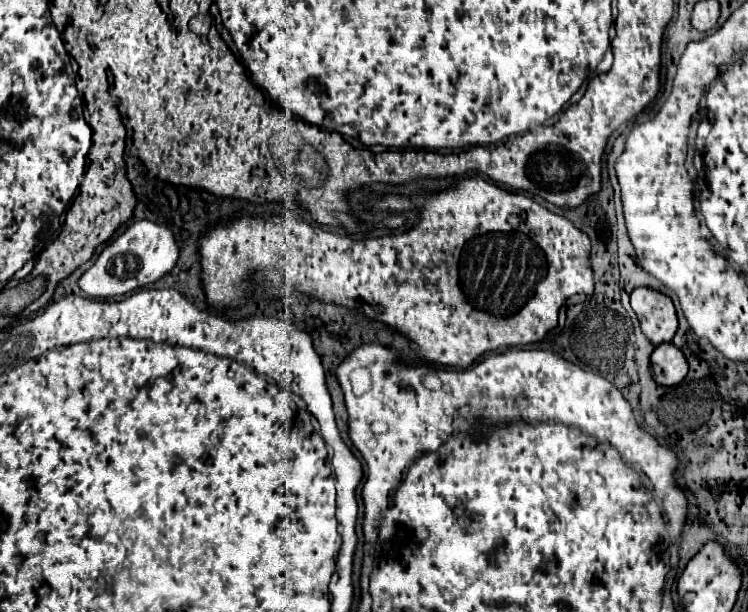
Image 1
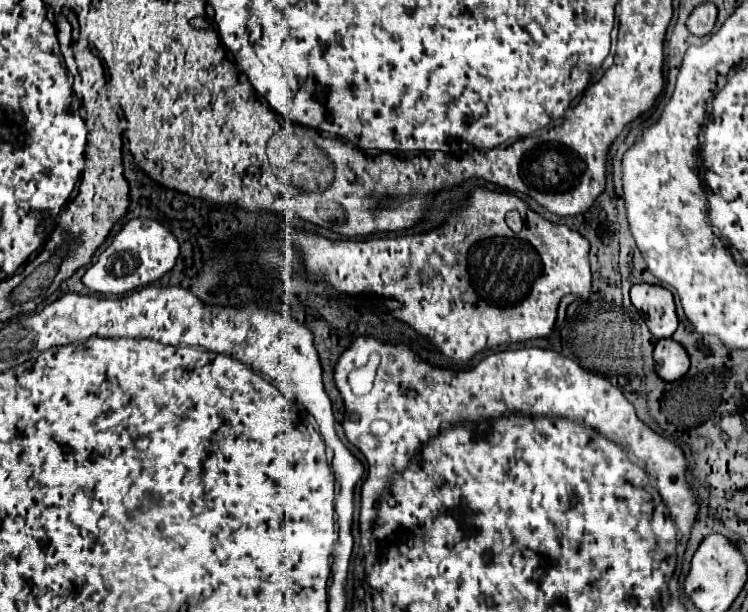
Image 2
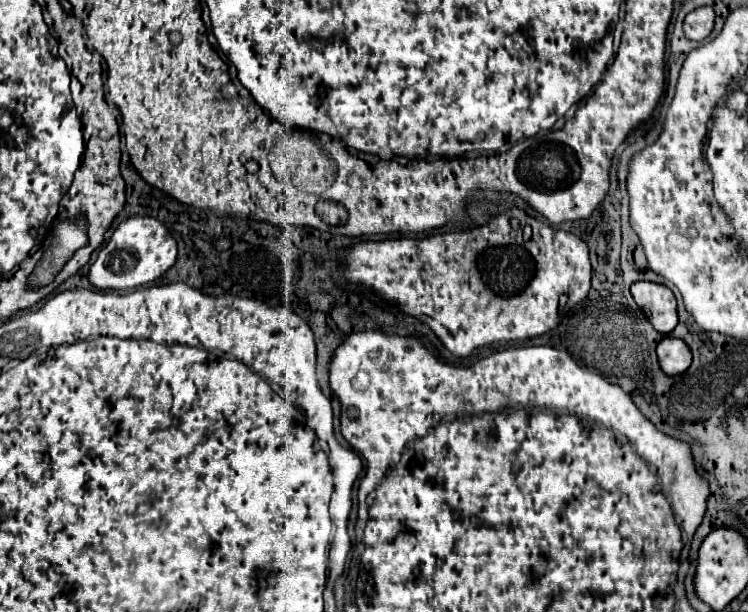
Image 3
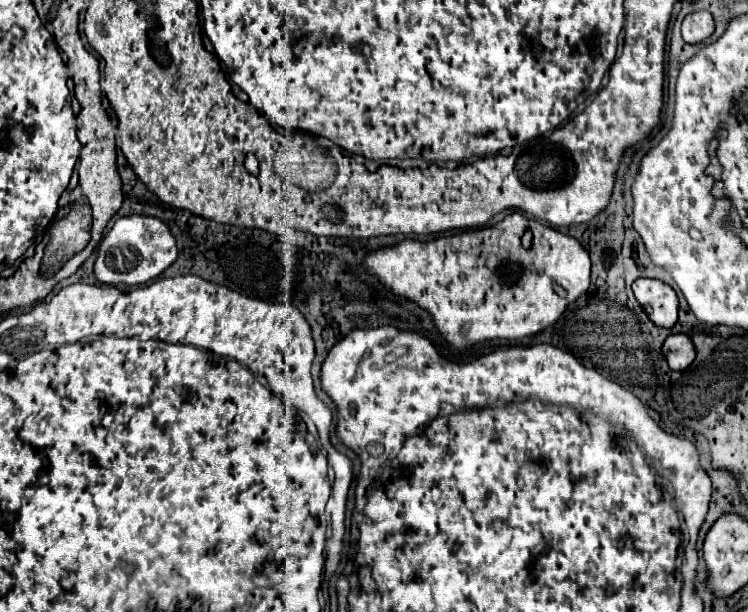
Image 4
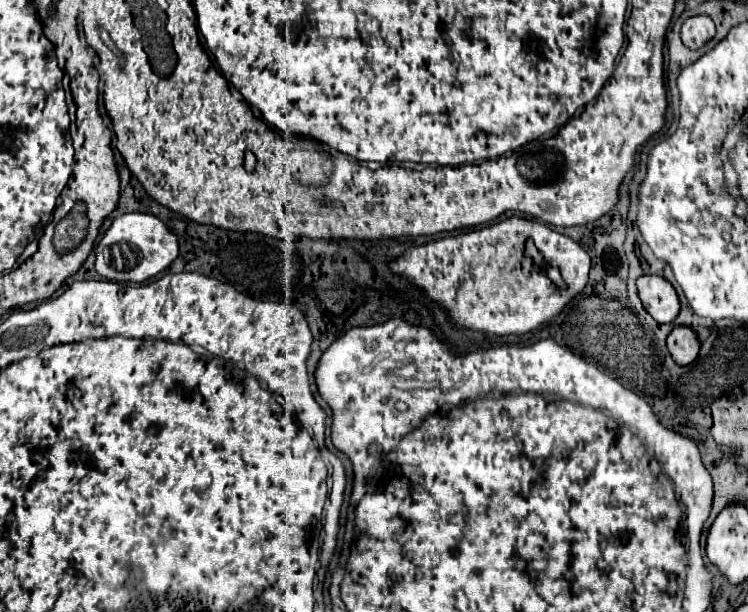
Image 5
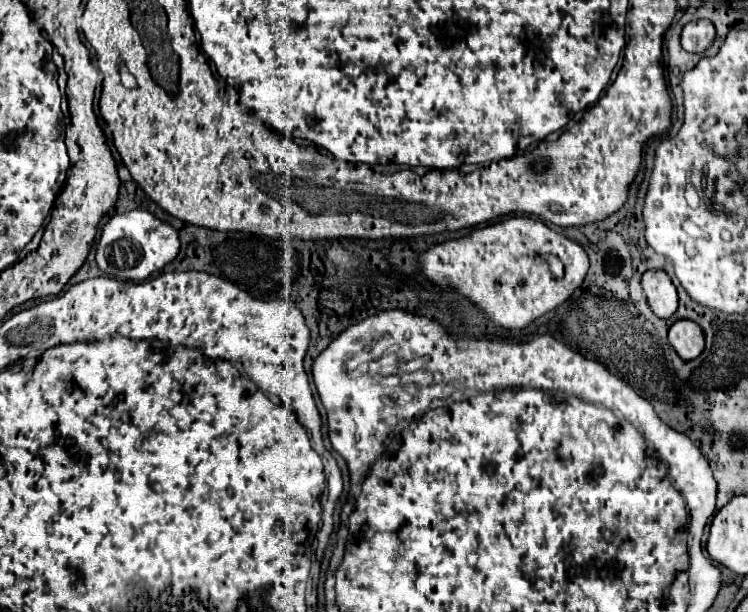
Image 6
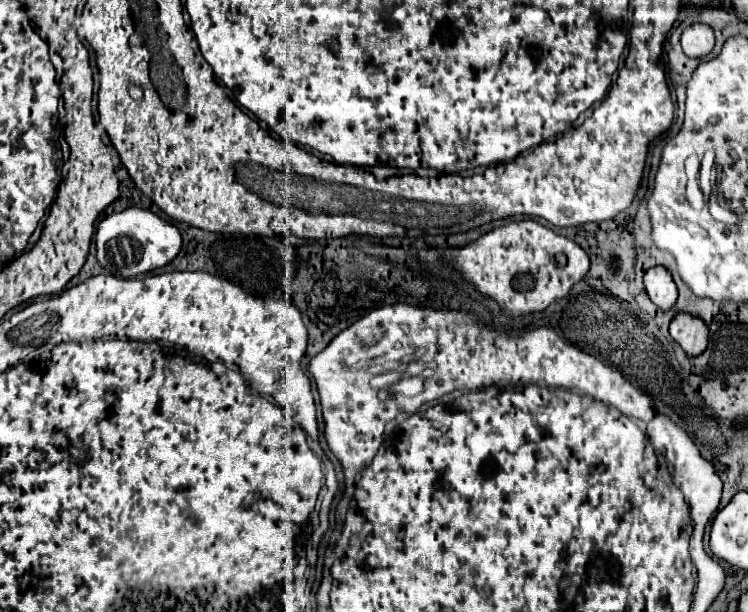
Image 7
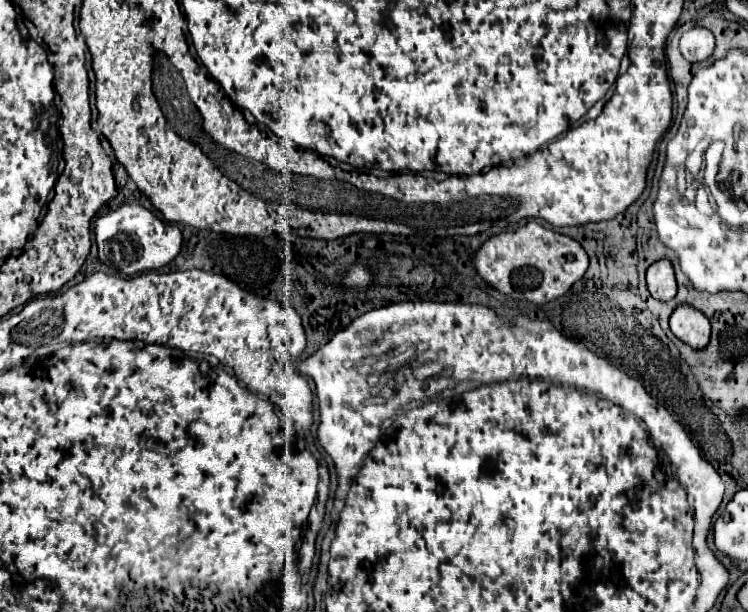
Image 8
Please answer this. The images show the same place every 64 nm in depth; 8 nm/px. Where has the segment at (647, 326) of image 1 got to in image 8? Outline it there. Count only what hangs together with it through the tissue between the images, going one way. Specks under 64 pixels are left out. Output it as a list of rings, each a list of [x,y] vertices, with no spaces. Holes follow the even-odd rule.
[[[668,260],[654,262],[646,272],[646,282],[652,298],[660,302],[668,302],[676,296],[676,278]]]

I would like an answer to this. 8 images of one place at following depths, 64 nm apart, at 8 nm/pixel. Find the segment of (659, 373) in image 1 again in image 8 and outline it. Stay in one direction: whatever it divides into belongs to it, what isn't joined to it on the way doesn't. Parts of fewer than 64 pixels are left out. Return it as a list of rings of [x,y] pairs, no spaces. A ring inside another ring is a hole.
[[[682,304],[674,310],[674,314],[670,316],[670,330],[678,340],[688,344],[690,348],[700,350],[708,346],[710,322],[704,314],[700,314],[688,304]]]

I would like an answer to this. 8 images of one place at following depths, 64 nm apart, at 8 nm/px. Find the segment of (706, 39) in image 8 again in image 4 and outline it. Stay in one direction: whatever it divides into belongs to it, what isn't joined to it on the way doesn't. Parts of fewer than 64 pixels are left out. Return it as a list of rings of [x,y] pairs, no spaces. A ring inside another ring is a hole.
[[[708,10],[692,12],[682,22],[682,38],[688,44],[700,44],[714,32],[714,20]]]

